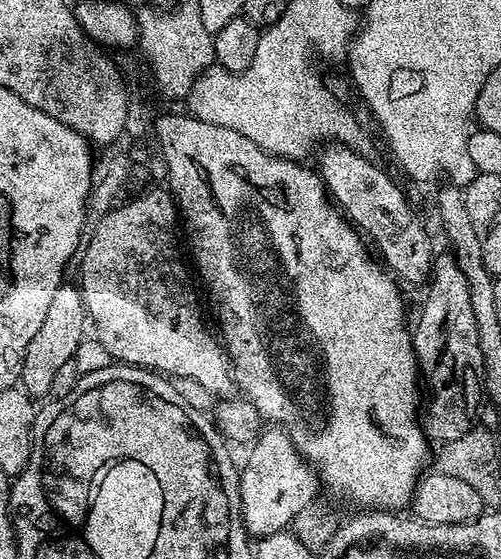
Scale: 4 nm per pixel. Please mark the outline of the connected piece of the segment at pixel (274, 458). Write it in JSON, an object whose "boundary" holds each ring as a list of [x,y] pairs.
{"boundary":[[[271,426],[264,429],[250,445],[248,452],[237,487],[244,529],[255,538],[282,533],[294,523],[301,511],[316,501],[314,498],[321,490],[320,479],[294,448],[284,427]]]}

